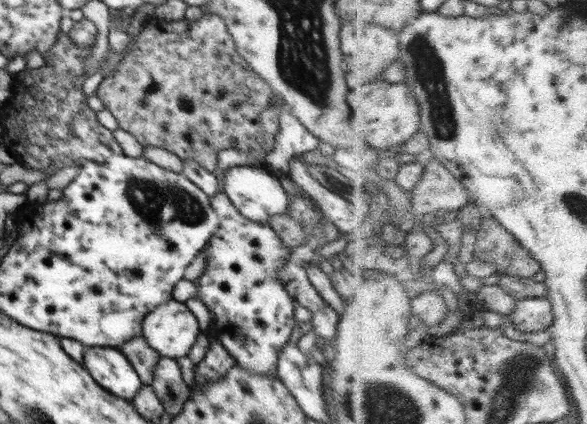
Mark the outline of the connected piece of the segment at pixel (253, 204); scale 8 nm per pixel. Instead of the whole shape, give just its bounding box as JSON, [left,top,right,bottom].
[223,166,290,225]

